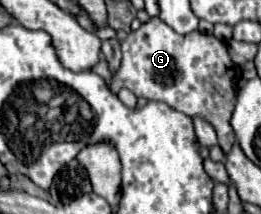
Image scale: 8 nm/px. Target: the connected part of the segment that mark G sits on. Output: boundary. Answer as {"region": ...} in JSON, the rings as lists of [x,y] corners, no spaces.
{"region":[[[149,18],[145,24],[141,24],[139,30],[129,32],[129,36],[121,42],[121,48],[123,48],[123,62],[111,82],[111,90],[115,94],[119,92],[119,88],[129,88],[137,98],[159,100],[179,112],[185,112],[187,116],[201,116],[215,126],[217,140],[223,152],[231,150],[231,144],[235,142],[235,132],[229,120],[235,108],[235,94],[237,94],[233,78],[239,78],[241,73],[239,67],[231,62],[223,40],[215,38],[213,34],[203,34],[199,30],[181,36],[173,28],[169,28],[165,22],[161,22],[159,18]]]}

